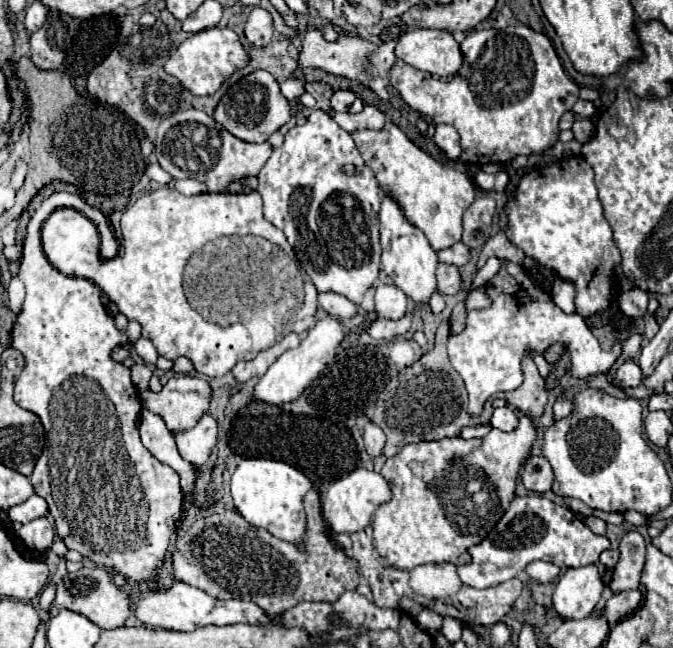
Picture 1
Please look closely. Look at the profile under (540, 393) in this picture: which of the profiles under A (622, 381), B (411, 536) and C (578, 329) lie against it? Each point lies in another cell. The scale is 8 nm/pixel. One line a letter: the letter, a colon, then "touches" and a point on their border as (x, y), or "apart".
A: apart
B: touches (526, 414)
C: touches (521, 381)

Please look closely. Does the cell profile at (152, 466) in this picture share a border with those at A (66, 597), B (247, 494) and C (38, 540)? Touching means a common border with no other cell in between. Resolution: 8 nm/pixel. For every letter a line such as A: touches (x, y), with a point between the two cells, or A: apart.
A: touches (97, 565)
B: apart
C: touches (53, 525)

